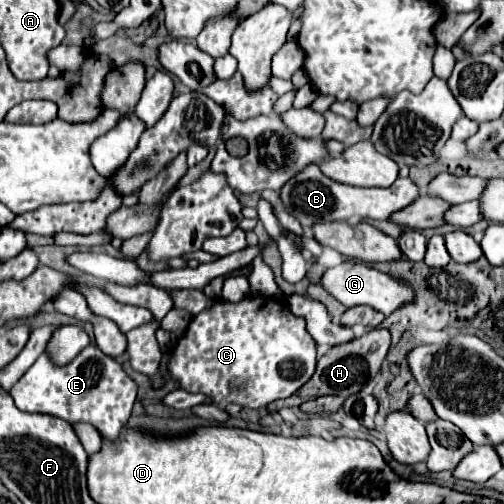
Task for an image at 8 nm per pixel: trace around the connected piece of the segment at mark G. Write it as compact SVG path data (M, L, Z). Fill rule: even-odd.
M343 261L341 265L327 269L321 275L321 285L329 295L333 295L345 307L369 305L369 307L375 307L377 311L385 313L385 315L389 315L391 311L401 307L401 303L407 303L413 299L413 289L407 283L395 281L387 273L381 273L381 271L377 271L365 263L355 263L355 261Z

